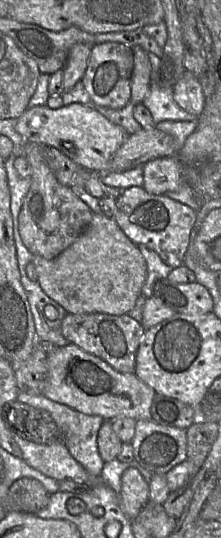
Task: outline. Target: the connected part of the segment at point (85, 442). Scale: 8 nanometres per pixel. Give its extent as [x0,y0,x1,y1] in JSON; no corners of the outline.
[17,393,105,476]

